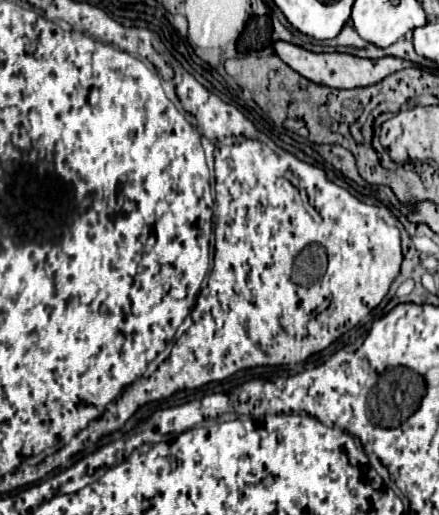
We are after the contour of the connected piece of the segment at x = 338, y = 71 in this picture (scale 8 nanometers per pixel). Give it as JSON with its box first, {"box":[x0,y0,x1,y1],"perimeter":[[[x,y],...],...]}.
{"box":[275,41,413,89],"perimeter":[[[279,41],[275,43],[275,53],[281,61],[285,61],[293,71],[297,71],[299,75],[303,75],[305,79],[319,83],[319,85],[327,85],[327,87],[335,87],[335,89],[355,89],[355,87],[367,87],[367,85],[375,85],[379,81],[383,81],[387,75],[397,73],[401,69],[413,67],[411,61],[399,59],[399,57],[383,57],[383,59],[359,59],[353,55],[345,55],[345,53],[311,53],[305,51],[297,45]]]}

